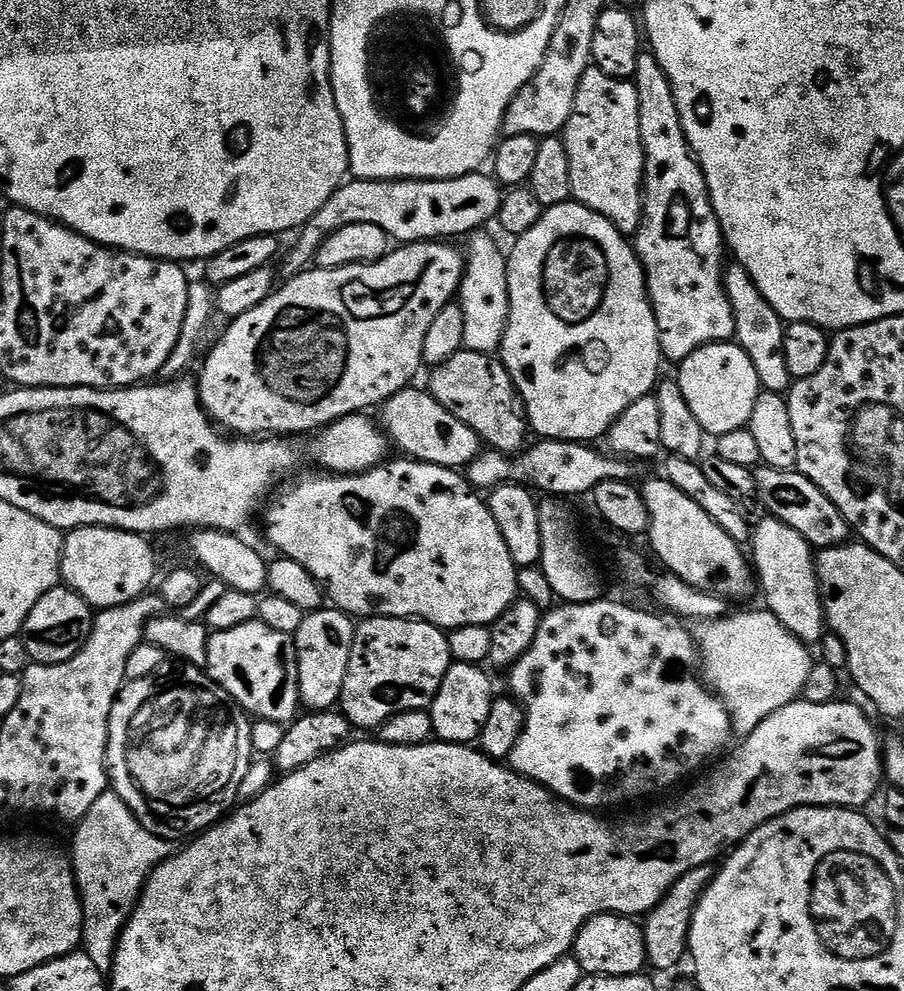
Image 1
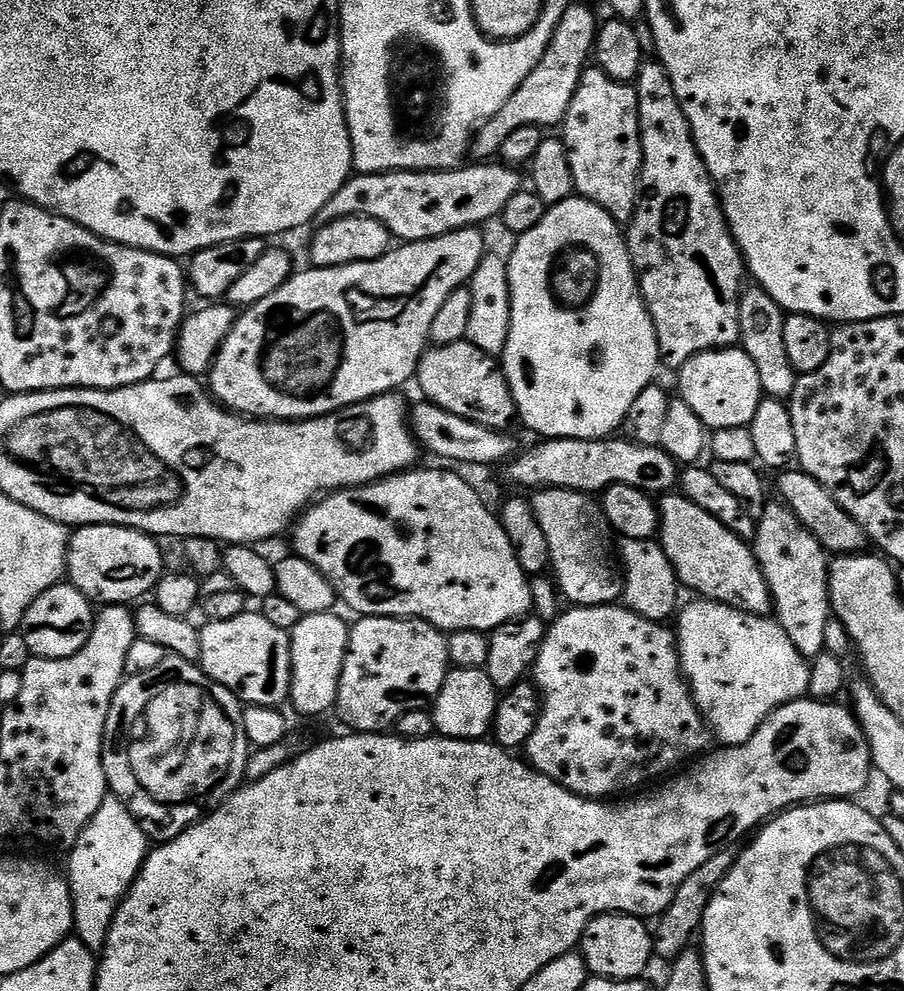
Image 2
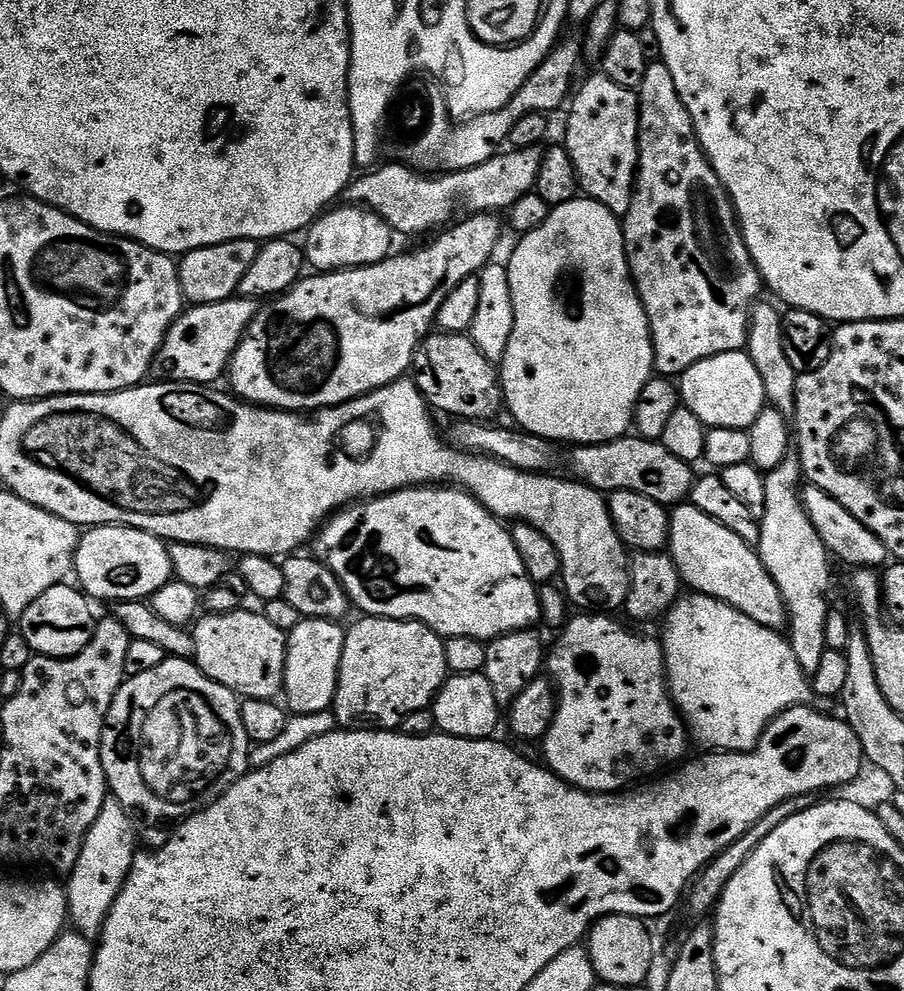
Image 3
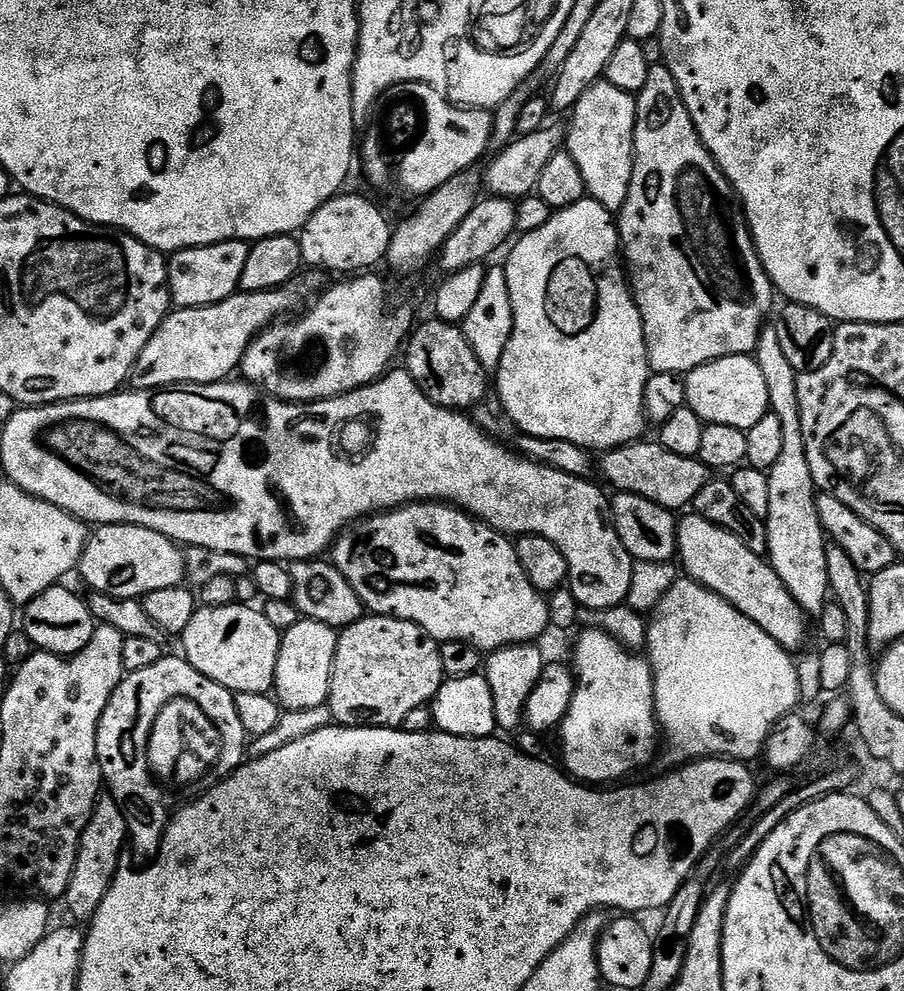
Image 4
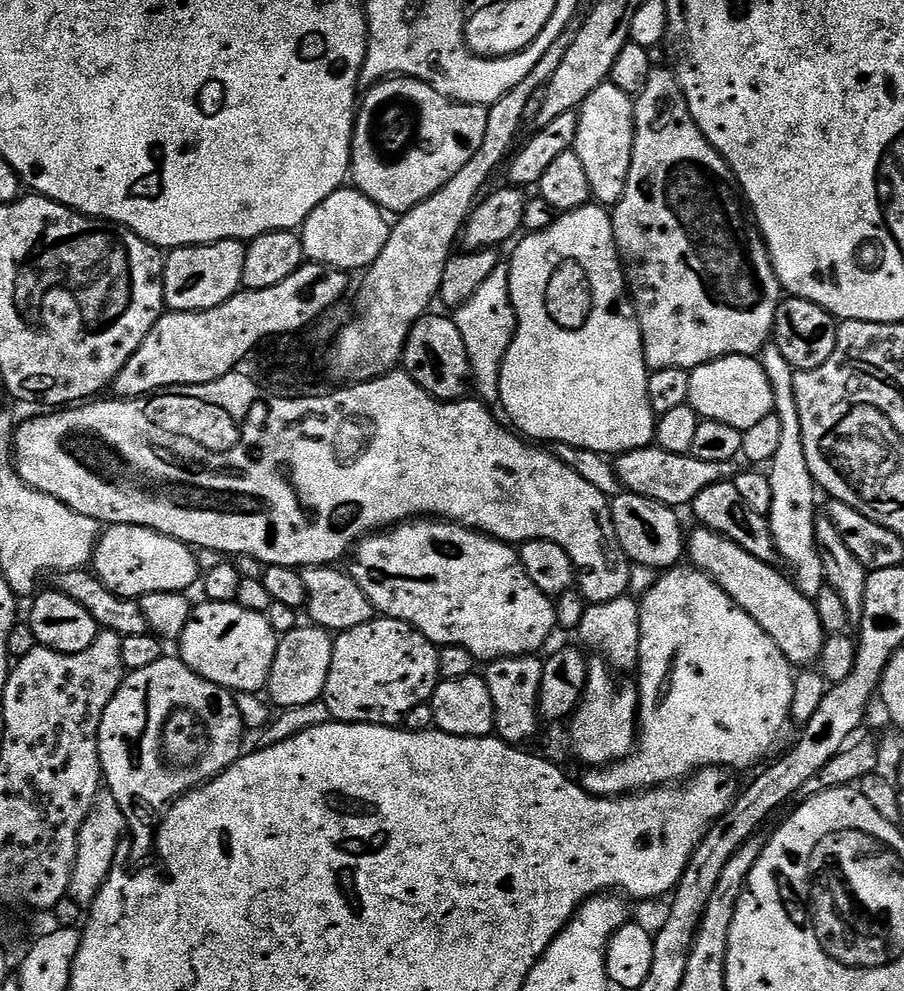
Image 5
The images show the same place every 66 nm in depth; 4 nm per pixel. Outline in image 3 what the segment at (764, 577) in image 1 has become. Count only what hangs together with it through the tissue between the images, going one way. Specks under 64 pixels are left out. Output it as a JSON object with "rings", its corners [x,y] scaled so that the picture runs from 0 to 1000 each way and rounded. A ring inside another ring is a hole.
{"rings":[[[873,458],[855,476],[846,479],[845,489],[847,490],[847,515],[844,523],[838,526],[841,530],[841,547],[838,550],[841,565],[847,571],[852,583],[856,583],[872,617],[872,629],[869,631],[872,651],[878,656],[878,664],[883,664],[883,672],[887,672],[889,679],[896,680],[900,676],[905,676],[909,660],[916,657],[914,652],[914,624],[918,617],[918,610],[916,610],[915,597],[916,592],[920,589],[919,571],[921,572],[921,570],[918,568],[918,562],[909,543],[905,543],[905,535],[900,535],[900,527],[896,527],[896,523],[889,515],[887,473],[884,459]]]}

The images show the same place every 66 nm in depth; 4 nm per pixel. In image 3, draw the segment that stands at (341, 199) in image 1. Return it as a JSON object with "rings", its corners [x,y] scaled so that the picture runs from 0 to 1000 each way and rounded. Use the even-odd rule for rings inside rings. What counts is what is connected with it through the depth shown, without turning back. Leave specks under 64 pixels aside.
{"rings":[[[597,147],[558,151],[543,157],[538,163],[533,163],[533,168],[524,168],[510,174],[478,177],[466,176],[442,163],[433,163],[434,165],[427,166],[426,170],[417,169],[415,172],[407,172],[398,176],[403,178],[395,177],[389,185],[381,191],[379,201],[386,207],[402,208],[407,213],[418,216],[434,230],[435,235],[442,237],[444,234],[447,238],[460,238],[463,234],[479,233],[478,235],[481,235],[483,232],[499,227],[506,221],[504,214],[509,214],[508,216],[525,216],[528,214],[553,216],[564,208],[569,208],[569,204],[573,204],[573,200],[577,200],[592,191],[595,172],[600,168],[602,155],[603,150]]]}

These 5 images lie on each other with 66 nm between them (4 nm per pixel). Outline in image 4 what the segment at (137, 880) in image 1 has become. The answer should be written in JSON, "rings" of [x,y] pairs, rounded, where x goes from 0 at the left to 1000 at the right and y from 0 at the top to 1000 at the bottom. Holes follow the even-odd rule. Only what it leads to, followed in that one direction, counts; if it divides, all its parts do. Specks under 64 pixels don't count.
{"rings":[[[123,801],[112,802],[88,847],[88,857],[86,858],[86,866],[82,870],[77,894],[69,906],[70,911],[75,911],[75,920],[82,927],[100,930],[104,926],[117,898],[122,898],[124,888],[134,875],[133,859],[136,858],[137,852],[139,856],[143,844],[143,828],[128,812],[128,806]]]}

